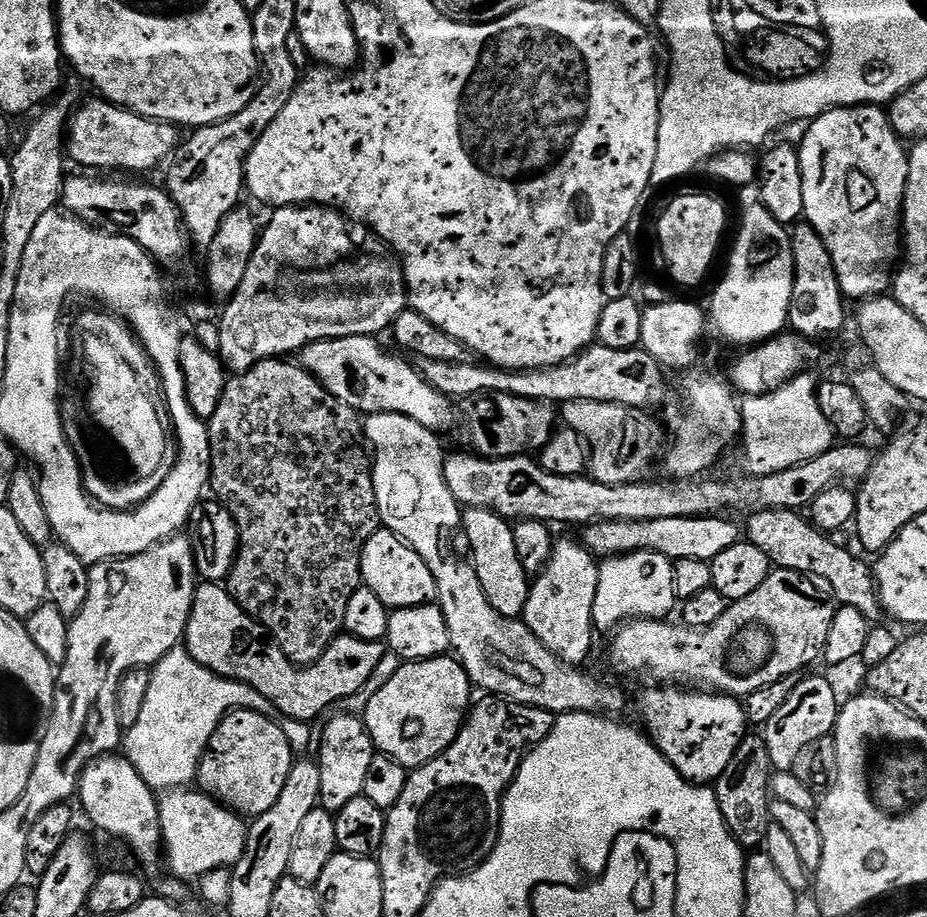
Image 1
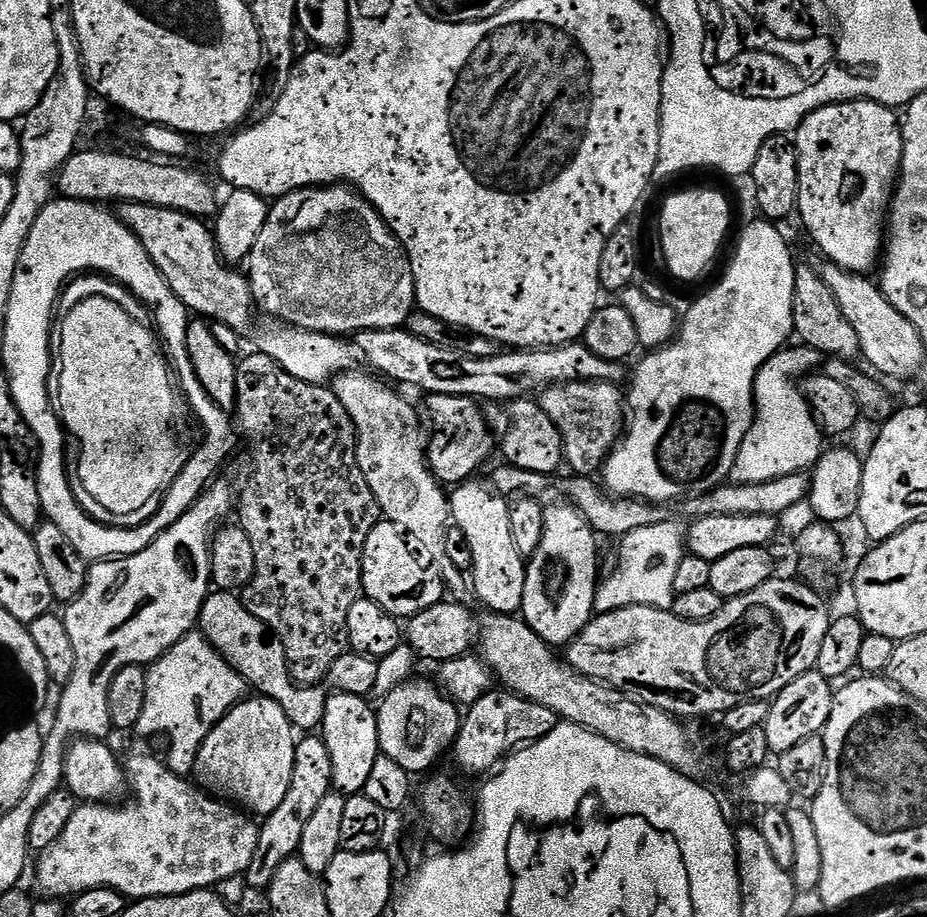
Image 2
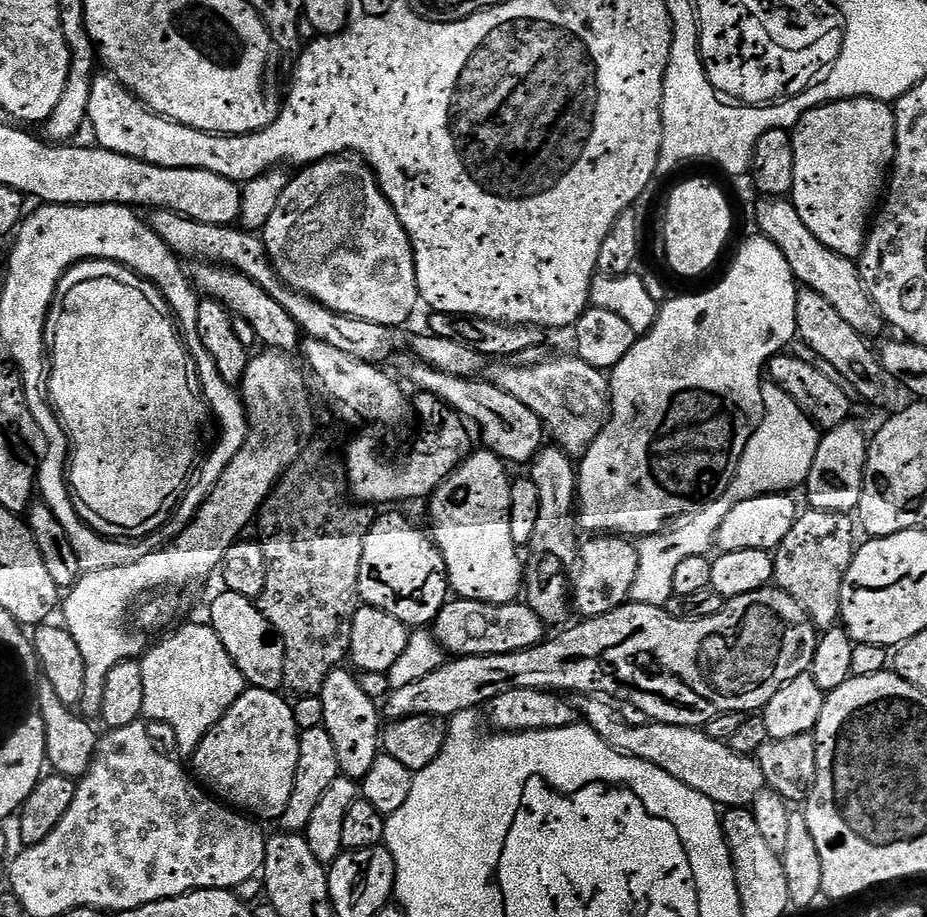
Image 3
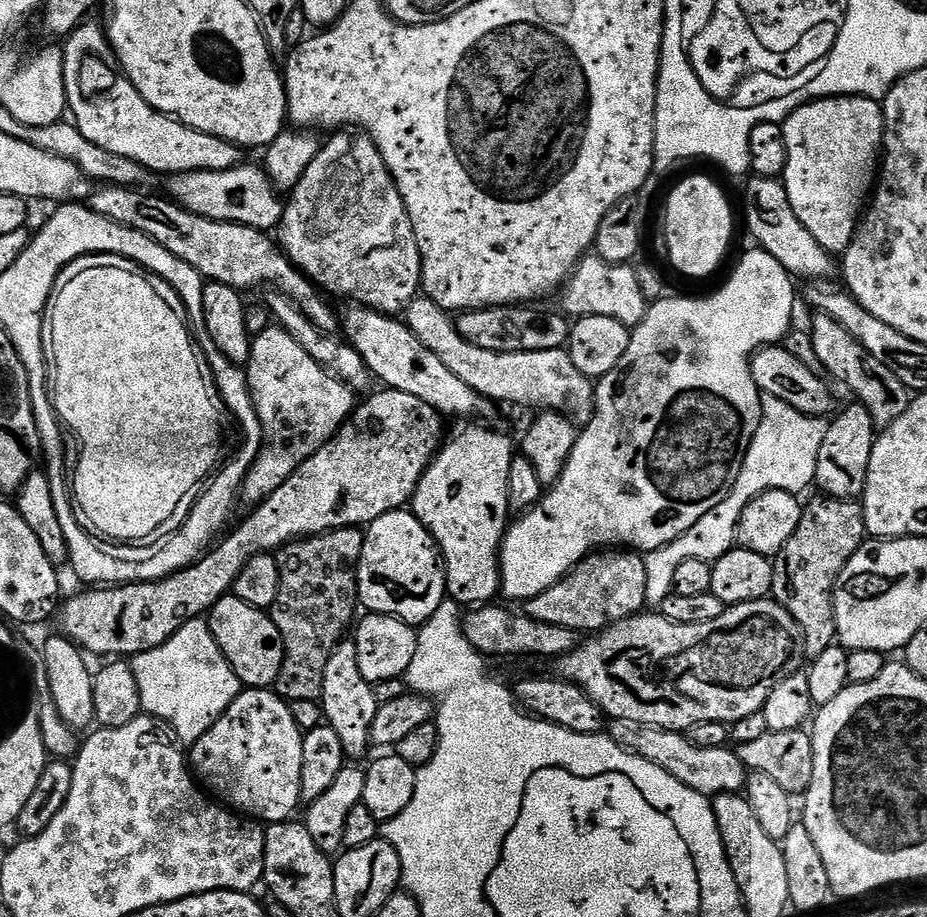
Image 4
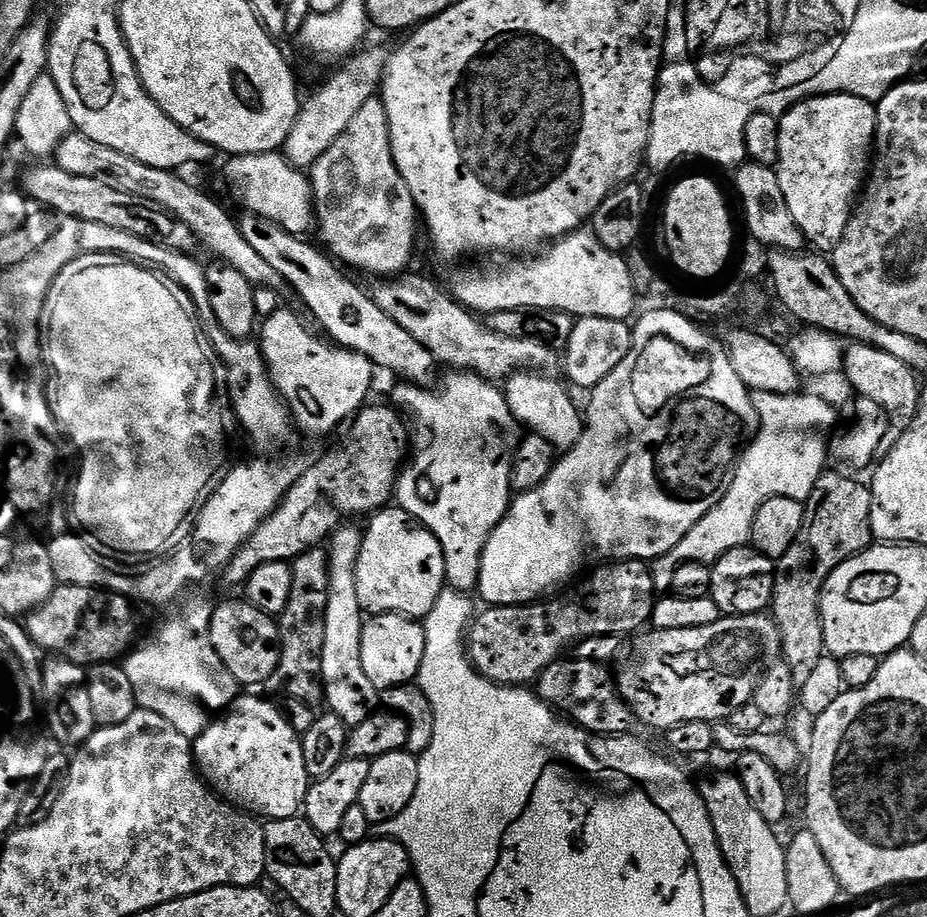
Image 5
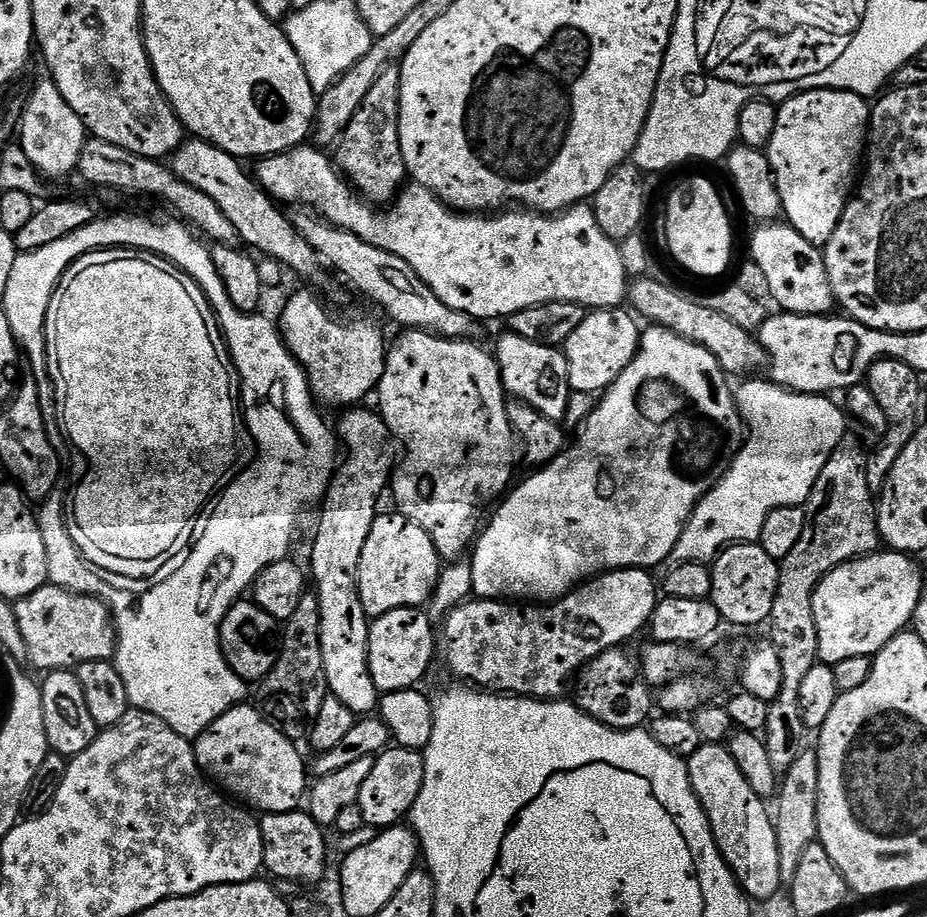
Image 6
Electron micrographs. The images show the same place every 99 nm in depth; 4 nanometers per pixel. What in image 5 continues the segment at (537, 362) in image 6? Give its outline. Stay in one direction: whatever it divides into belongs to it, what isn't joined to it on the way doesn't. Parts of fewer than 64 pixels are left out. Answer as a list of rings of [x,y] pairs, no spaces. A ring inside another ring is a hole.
[[[517,370],[507,377],[502,391],[514,418],[528,424],[533,433],[541,436],[556,450],[573,448],[584,433],[585,417],[576,409],[572,396],[555,380],[540,370]]]

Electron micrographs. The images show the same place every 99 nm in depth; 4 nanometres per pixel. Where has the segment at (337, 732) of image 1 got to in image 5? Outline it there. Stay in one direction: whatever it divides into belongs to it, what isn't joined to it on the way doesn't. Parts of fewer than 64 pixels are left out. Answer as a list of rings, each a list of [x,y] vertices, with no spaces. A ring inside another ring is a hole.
[[[341,526],[332,533],[332,548],[327,549],[330,594],[326,606],[326,642],[322,648],[324,700],[327,711],[338,714],[338,718],[349,726],[366,722],[378,708],[378,689],[370,678],[366,678],[366,670],[362,670],[362,630],[366,616],[358,602],[356,563],[363,541],[359,527]]]

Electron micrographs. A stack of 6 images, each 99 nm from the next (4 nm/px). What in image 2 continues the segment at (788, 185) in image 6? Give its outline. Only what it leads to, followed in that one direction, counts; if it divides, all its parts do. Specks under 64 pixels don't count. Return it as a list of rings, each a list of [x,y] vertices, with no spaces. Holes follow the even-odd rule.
[[[845,100],[811,112],[795,129],[794,143],[800,175],[800,193],[796,199],[798,217],[812,235],[813,242],[828,255],[827,259],[847,272],[868,274],[875,264],[877,267],[881,263],[882,249],[886,244],[886,217],[904,153],[900,125],[897,113],[885,104],[873,100]]]

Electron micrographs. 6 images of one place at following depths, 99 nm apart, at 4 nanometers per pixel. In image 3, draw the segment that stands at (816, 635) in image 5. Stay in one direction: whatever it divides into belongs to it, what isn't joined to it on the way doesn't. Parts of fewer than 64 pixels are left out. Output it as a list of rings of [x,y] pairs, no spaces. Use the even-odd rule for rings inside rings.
[[[817,508],[807,511],[797,515],[794,526],[790,526],[790,534],[774,549],[774,584],[806,610],[817,629],[827,630],[837,627],[840,620],[842,582],[858,547],[857,529],[853,517],[843,512],[823,512]]]

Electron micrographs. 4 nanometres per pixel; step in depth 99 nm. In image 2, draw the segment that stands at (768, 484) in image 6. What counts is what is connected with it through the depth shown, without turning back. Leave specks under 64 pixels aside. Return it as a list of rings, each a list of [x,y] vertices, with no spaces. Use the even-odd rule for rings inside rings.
[[[807,346],[795,347],[777,352],[758,370],[754,386],[756,419],[738,450],[738,458],[734,458],[730,477],[733,484],[770,482],[786,474],[811,469],[820,458],[822,429],[816,423],[812,408],[804,399],[797,381],[796,384],[792,381],[795,372],[808,374],[815,369],[812,367],[816,364],[818,353]],[[676,522],[642,526],[642,530],[630,530],[630,534],[619,537],[618,544],[620,557],[616,569],[599,581],[596,590],[596,612],[613,612],[630,606],[671,609],[674,574],[678,562],[686,555],[685,529]]]

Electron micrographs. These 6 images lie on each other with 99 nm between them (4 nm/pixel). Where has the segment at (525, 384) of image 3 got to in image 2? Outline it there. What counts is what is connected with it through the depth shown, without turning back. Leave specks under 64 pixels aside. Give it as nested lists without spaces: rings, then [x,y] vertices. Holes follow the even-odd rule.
[[[569,380],[557,382],[545,387],[539,393],[538,402],[546,414],[550,414],[550,422],[558,426],[564,443],[564,464],[573,468],[576,476],[591,477],[601,471],[602,465],[608,459],[608,453],[616,447],[624,431],[624,410],[625,405],[616,396],[617,385],[612,382],[601,382],[598,380]]]

